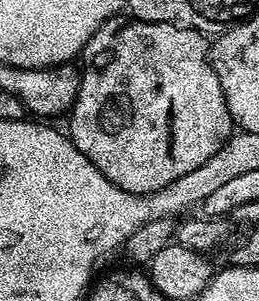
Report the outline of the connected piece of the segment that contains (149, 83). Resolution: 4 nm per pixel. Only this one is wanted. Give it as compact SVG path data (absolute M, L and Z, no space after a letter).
M137 20L130 22L128 26L122 27L119 31L114 24L101 26L92 36L92 40L88 40L88 44L82 49L78 95L74 101L72 111L74 119L70 122L68 137L76 144L76 148L80 148L80 152L84 152L84 156L88 156L88 160L92 160L92 164L96 164L96 168L100 168L100 172L104 172L104 176L108 176L108 180L112 180L112 184L133 194L147 194L172 184L172 180L180 180L180 176L185 176L187 172L200 168L204 160L216 156L216 152L220 152L222 145L230 139L235 125L230 119L228 104L224 100L224 88L220 88L220 80L216 80L216 72L210 63L207 35L171 22L139 22Z

